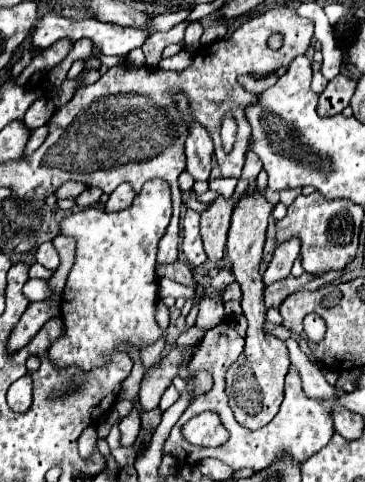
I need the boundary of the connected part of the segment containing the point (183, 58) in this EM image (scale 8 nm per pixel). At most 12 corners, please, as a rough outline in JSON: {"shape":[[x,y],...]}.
{"shape":[[189,50],[161,60],[161,70],[181,70],[189,68],[193,54]]}

